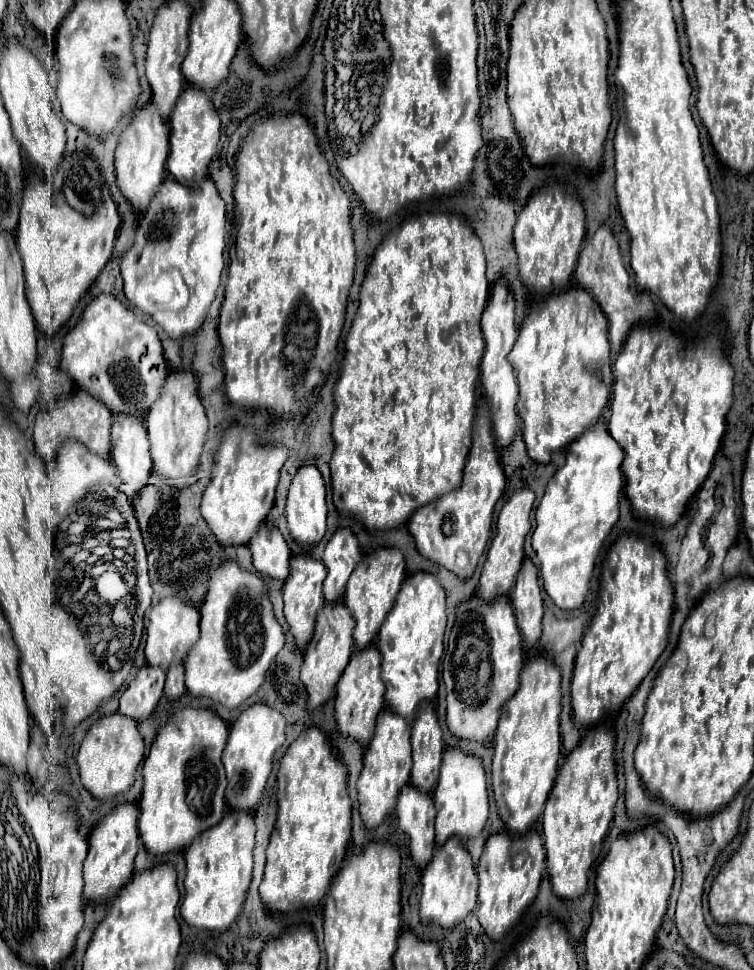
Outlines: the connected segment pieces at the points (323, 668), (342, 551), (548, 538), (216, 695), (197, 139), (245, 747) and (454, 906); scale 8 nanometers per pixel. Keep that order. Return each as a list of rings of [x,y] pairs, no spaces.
[[[344,601],[338,605],[324,605],[316,619],[316,631],[310,643],[304,649],[304,663],[300,671],[300,681],[308,691],[308,709],[316,709],[326,703],[334,695],[334,687],[350,661],[354,643],[352,643],[354,619],[350,617],[350,609],[346,609]]]
[[[346,527],[336,529],[336,533],[330,537],[330,541],[324,549],[324,557],[322,557],[322,563],[328,569],[328,575],[324,579],[326,603],[336,603],[344,597],[348,577],[360,559],[362,559],[362,555],[360,555],[356,535]]]
[[[600,419],[570,443],[566,463],[550,479],[536,509],[532,547],[540,559],[544,589],[560,609],[578,609],[584,603],[594,561],[606,535],[618,521],[618,499],[624,485],[620,471],[622,459],[620,445],[610,437],[606,421]]]
[[[226,559],[218,565],[218,571],[208,575],[208,595],[200,615],[200,639],[184,661],[186,689],[196,697],[210,697],[228,709],[236,709],[260,689],[268,667],[286,643],[268,599],[268,585],[238,567],[234,559]]]
[[[194,85],[186,87],[178,103],[170,115],[170,155],[166,161],[168,171],[180,185],[188,185],[196,189],[200,179],[208,175],[208,165],[216,155],[216,145],[220,139],[220,119],[218,111],[214,111],[214,103],[206,89],[198,89]]]
[[[264,703],[250,705],[230,727],[230,735],[226,741],[226,749],[222,755],[228,787],[226,787],[226,801],[232,809],[254,811],[260,795],[264,791],[266,779],[272,771],[272,759],[278,747],[284,745],[284,715]]]
[[[450,837],[446,845],[434,849],[434,857],[422,869],[422,897],[420,897],[420,919],[424,923],[436,923],[440,927],[454,927],[464,921],[464,917],[474,909],[478,899],[478,877],[468,849]]]

